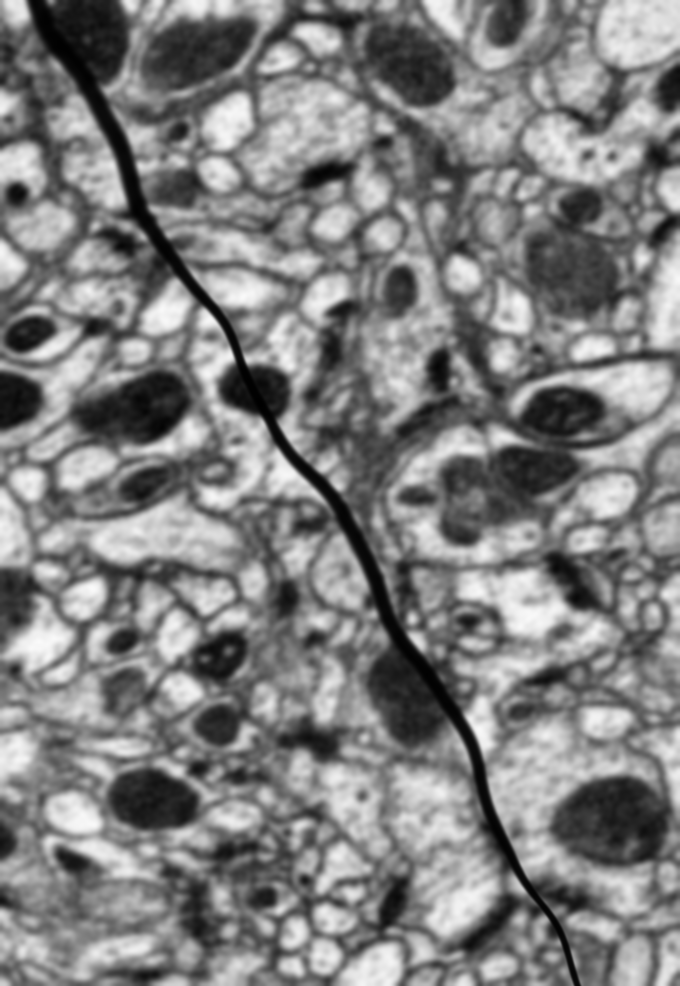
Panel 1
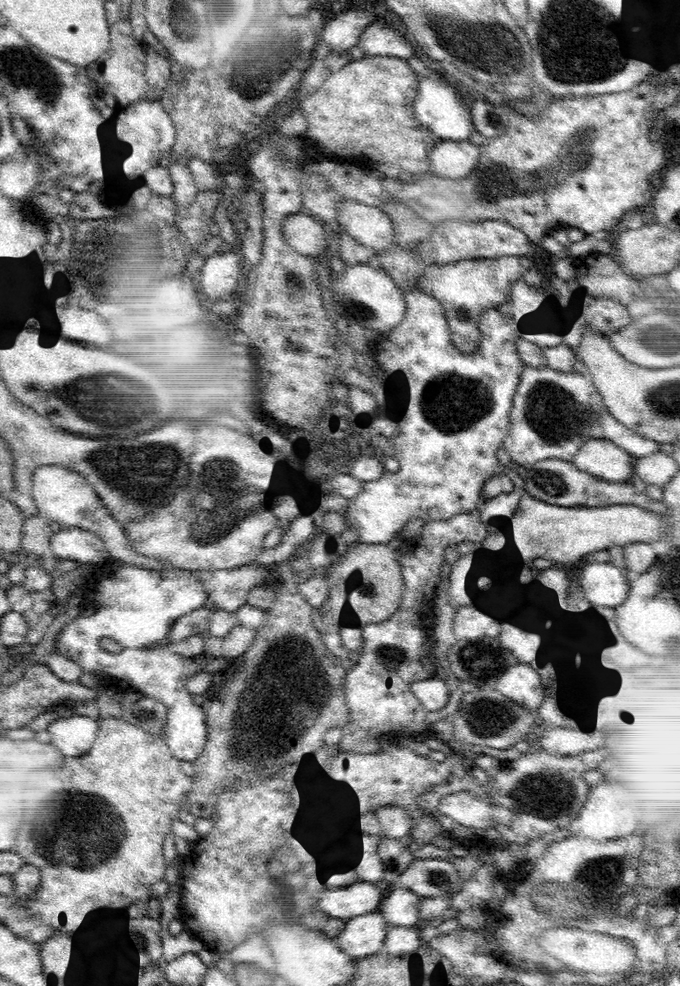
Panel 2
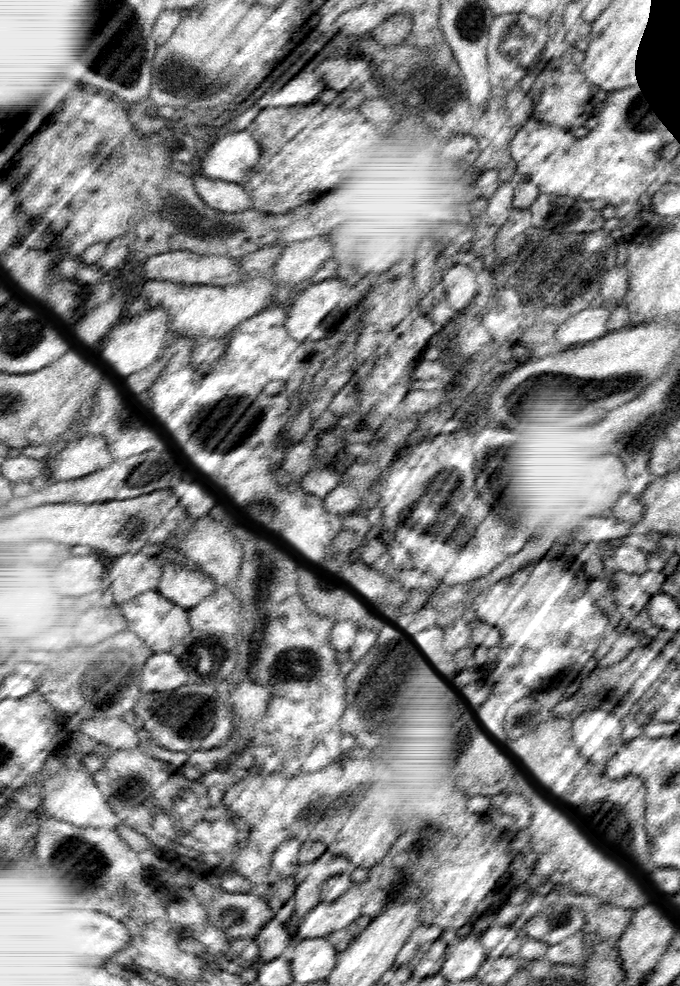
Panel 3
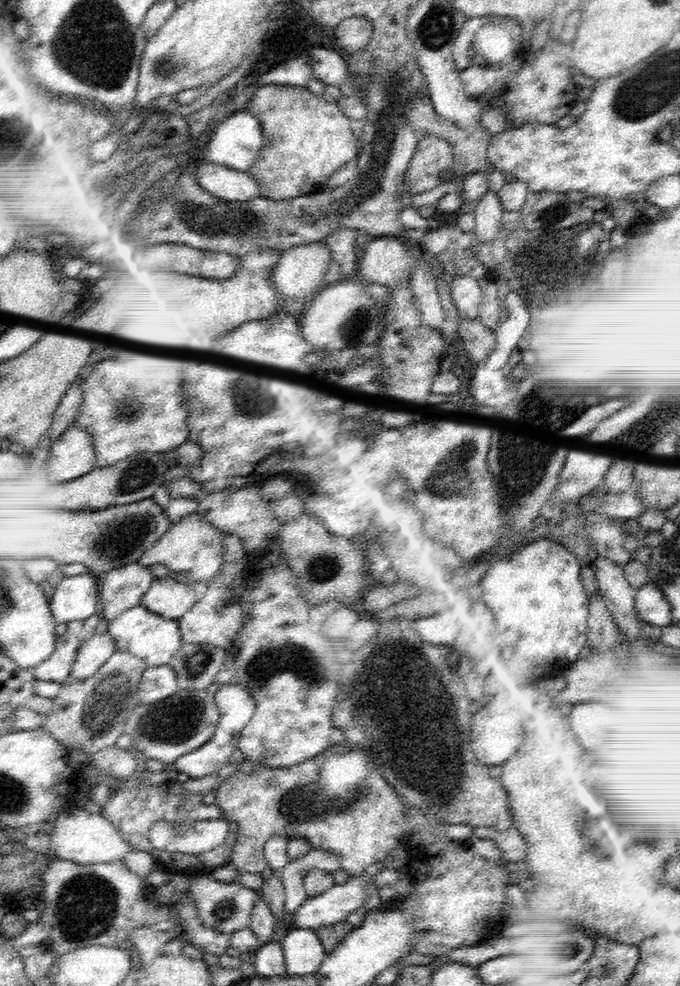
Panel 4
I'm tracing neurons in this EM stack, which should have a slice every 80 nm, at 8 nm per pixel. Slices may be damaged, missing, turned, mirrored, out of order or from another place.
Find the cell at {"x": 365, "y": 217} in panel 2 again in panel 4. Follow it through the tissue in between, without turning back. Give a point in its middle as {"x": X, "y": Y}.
{"x": 301, "y": 273}

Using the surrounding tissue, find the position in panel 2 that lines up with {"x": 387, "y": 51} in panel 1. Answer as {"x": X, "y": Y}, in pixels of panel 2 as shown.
{"x": 286, "y": 42}

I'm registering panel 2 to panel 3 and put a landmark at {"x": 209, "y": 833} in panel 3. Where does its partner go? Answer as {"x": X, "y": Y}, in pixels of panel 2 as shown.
{"x": 470, "y": 813}

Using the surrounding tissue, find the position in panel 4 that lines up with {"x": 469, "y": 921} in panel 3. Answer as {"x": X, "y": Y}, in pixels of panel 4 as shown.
{"x": 457, "y": 952}

